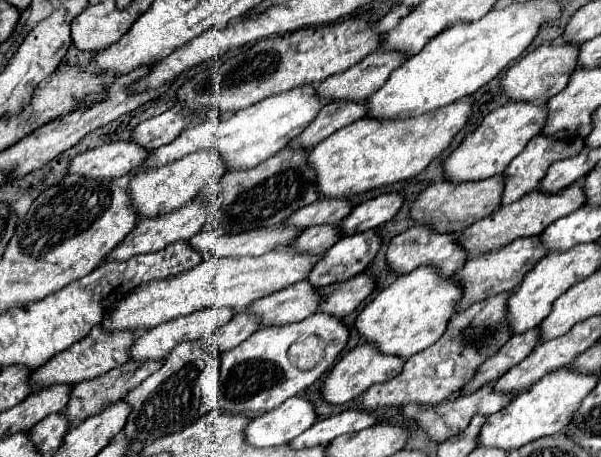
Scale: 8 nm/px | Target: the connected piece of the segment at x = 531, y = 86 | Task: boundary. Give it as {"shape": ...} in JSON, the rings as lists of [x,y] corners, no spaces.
{"shape":[[[544,42],[532,52],[528,52],[522,60],[518,60],[514,66],[510,66],[506,78],[502,80],[502,90],[510,96],[510,100],[522,100],[522,102],[534,102],[540,104],[554,94],[562,92],[578,68],[578,50],[580,46],[568,44],[568,42]]]}

